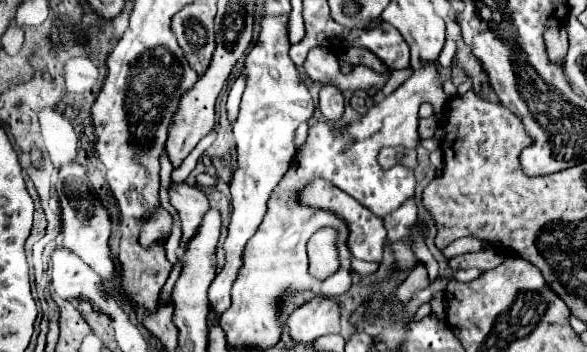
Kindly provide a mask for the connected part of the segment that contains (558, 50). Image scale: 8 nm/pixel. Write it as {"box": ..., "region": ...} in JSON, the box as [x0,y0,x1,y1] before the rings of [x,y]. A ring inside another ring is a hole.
{"box":[543,26,569,64],"region":[[[551,26],[551,28],[547,28],[543,40],[545,40],[545,48],[547,48],[549,60],[555,62],[555,64],[563,64],[563,60],[565,60],[563,56],[567,54],[567,48],[569,48],[565,28],[563,26]]]}

